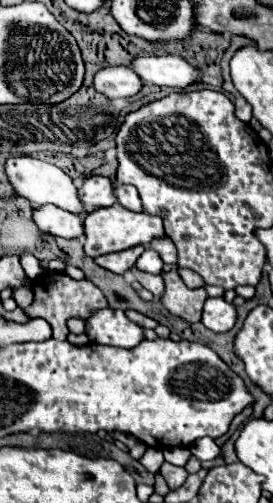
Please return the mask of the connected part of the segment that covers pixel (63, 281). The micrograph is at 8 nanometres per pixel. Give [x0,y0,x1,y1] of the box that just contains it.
[25,272,107,340]

